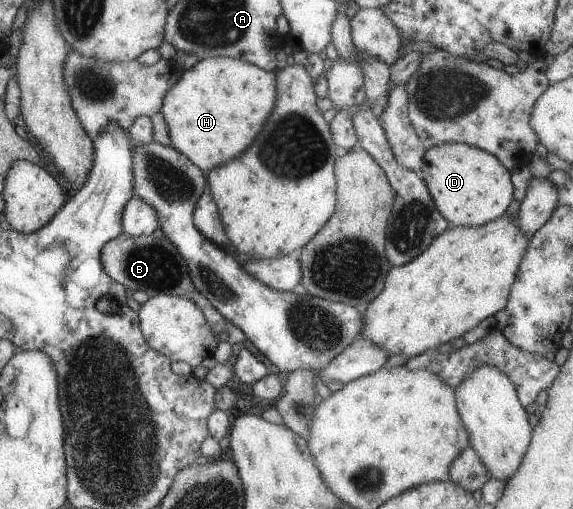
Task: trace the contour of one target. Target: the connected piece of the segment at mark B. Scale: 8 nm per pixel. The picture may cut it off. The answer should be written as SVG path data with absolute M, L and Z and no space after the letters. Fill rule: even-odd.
M153 233L149 236L131 237L120 234L116 238L105 242L100 251L100 263L105 275L113 282L122 285L128 294L142 291L147 296L153 297L163 293L168 296L179 296L190 299L197 309L200 309L204 321L208 323L212 334L218 342L238 344L242 340L240 329L237 329L228 319L224 319L210 303L192 285L192 281L186 272L185 263L174 245L163 237Z

